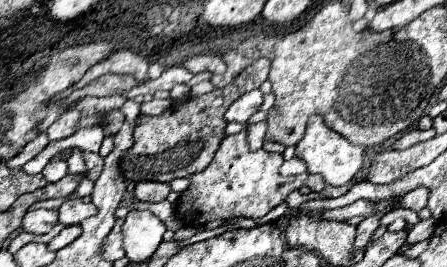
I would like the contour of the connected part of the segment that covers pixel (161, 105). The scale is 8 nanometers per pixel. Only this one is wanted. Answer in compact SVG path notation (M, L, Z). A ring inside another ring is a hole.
M153 99L150 102L141 104L140 113L143 115L155 116L170 108L173 102L167 99Z

